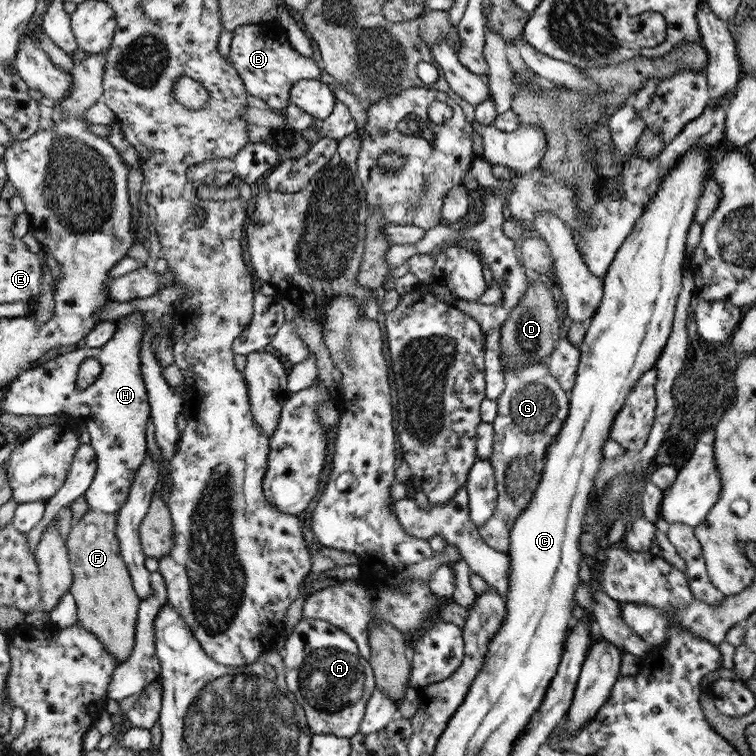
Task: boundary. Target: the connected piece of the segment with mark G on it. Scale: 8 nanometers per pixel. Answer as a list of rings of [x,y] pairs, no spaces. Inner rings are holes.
[[[546,362],[521,364],[514,371],[504,371],[506,388],[495,400],[497,414],[493,421],[493,449],[489,461],[497,480],[497,507],[493,517],[476,528],[488,546],[506,554],[510,529],[529,505],[544,468],[547,448],[569,416],[569,395],[550,374]]]

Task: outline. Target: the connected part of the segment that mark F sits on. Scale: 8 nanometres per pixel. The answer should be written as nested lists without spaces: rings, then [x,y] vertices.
[[[90,509],[73,525],[67,540],[73,571],[69,591],[77,602],[78,623],[98,636],[121,664],[136,646],[137,614],[142,598],[137,595],[129,568],[121,556],[116,514]]]

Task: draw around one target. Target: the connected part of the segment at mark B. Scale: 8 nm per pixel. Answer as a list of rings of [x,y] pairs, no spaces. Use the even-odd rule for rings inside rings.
[[[277,22],[250,23],[233,30],[230,60],[241,74],[245,87],[256,98],[262,98],[274,109],[290,104],[292,85],[299,80],[322,78],[322,71],[310,58],[301,56],[290,45],[286,32]]]

